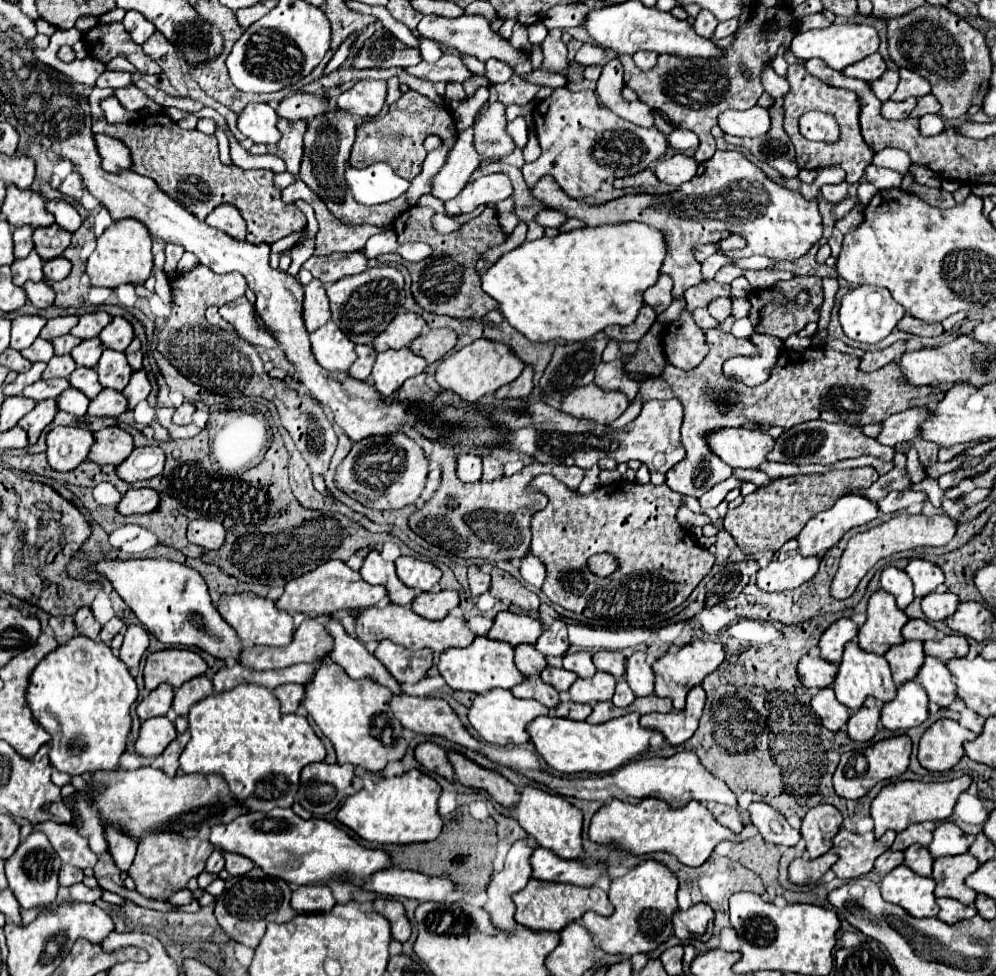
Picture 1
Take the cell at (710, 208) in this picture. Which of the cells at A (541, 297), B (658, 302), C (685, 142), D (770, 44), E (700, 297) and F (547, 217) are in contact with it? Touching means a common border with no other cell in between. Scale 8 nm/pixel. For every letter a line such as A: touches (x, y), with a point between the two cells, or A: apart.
A: touches (647, 224)
B: touches (672, 283)
C: apart
D: touches (708, 158)
E: touches (691, 286)
F: touches (556, 211)

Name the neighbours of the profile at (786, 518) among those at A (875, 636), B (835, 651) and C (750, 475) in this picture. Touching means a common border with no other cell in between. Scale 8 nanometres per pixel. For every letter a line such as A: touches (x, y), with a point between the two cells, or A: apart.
A: apart
B: apart
C: touches (764, 484)

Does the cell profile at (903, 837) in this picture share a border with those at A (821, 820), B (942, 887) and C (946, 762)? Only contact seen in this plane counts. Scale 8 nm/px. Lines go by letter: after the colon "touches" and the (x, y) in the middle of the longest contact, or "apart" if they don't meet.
A: apart
B: apart
C: apart

